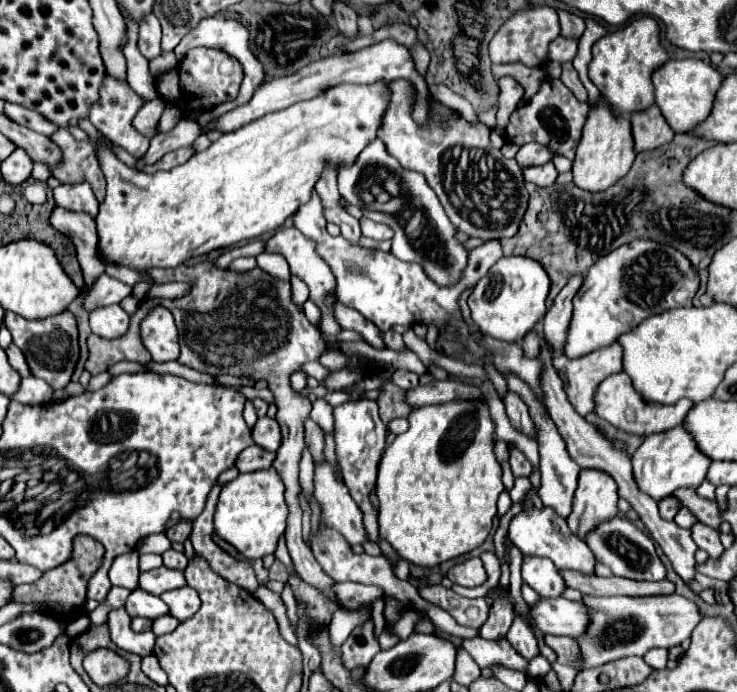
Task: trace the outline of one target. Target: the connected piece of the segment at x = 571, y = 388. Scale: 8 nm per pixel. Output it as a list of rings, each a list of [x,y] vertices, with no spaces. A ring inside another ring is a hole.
[[[619,343],[611,347],[603,347],[579,359],[567,359],[565,355],[555,355],[553,363],[557,373],[563,379],[563,387],[567,391],[567,399],[571,399],[575,411],[579,415],[587,415],[593,411],[593,393],[597,385],[623,369],[621,365],[623,349]]]

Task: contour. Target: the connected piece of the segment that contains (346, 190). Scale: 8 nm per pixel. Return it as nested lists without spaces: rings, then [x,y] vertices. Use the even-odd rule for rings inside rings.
[[[381,139],[371,141],[371,143],[361,151],[361,155],[359,155],[359,159],[357,159],[355,165],[351,165],[351,167],[341,167],[341,169],[337,171],[337,179],[339,179],[339,193],[341,193],[341,197],[343,197],[347,203],[357,205],[357,207],[363,211],[365,217],[369,217],[369,219],[373,219],[373,221],[377,221],[377,223],[385,223],[385,225],[389,225],[389,227],[395,231],[395,235],[393,235],[393,245],[391,245],[391,253],[393,253],[395,257],[399,257],[401,261],[415,261],[415,263],[423,265],[425,273],[427,273],[435,283],[439,283],[439,285],[453,285],[453,283],[459,279],[463,267],[467,265],[467,249],[463,249],[463,245],[455,241],[455,237],[453,237],[453,235],[455,235],[455,227],[453,227],[451,221],[447,219],[443,205],[439,203],[439,199],[437,199],[437,195],[433,193],[433,189],[427,185],[425,177],[423,177],[421,173],[403,169],[403,167],[397,163],[397,159],[393,159],[393,157],[385,151],[385,145],[383,145]],[[369,167],[371,167],[371,169],[375,169],[375,167],[385,167],[385,169],[389,169],[393,175],[399,177],[399,189],[401,189],[401,193],[403,193],[407,205],[409,205],[413,211],[417,211],[419,217],[421,217],[421,221],[417,221],[417,225],[409,225],[409,223],[413,223],[413,221],[407,221],[407,225],[405,225],[405,223],[401,223],[399,215],[389,215],[389,213],[373,211],[373,209],[365,207],[365,203],[361,201],[361,195],[359,195],[359,187],[357,187],[357,185],[359,185],[359,181],[361,181],[361,177],[363,177],[363,169],[369,169]]]

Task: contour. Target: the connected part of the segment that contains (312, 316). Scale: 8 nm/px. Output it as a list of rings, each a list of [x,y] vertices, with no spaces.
[[[308,299],[304,305],[303,305],[303,311],[313,325],[316,327],[319,327],[319,319],[321,319],[321,312],[319,311],[319,308],[311,301]]]

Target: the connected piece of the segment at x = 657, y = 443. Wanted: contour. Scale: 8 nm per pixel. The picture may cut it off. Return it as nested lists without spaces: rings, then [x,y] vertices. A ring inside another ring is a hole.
[[[677,425],[669,431],[647,437],[641,443],[641,447],[633,453],[631,463],[633,463],[633,477],[637,487],[655,501],[661,501],[673,495],[677,489],[699,487],[707,475],[711,459],[697,449],[693,437],[685,431],[685,427]]]

